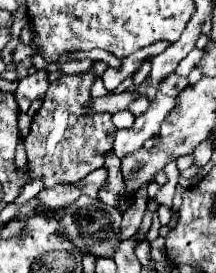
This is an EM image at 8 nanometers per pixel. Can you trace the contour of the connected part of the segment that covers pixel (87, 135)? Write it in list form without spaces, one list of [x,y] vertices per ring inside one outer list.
[[[97,61],[91,73],[85,75],[61,75],[49,85],[49,93],[41,109],[35,113],[31,133],[25,137],[27,143],[28,175],[31,179],[42,179],[45,188],[57,184],[77,183],[91,171],[103,165],[103,153],[109,151],[115,137],[115,125],[109,113],[83,115],[83,105],[91,101],[91,83],[97,75],[103,75],[109,65]]]

